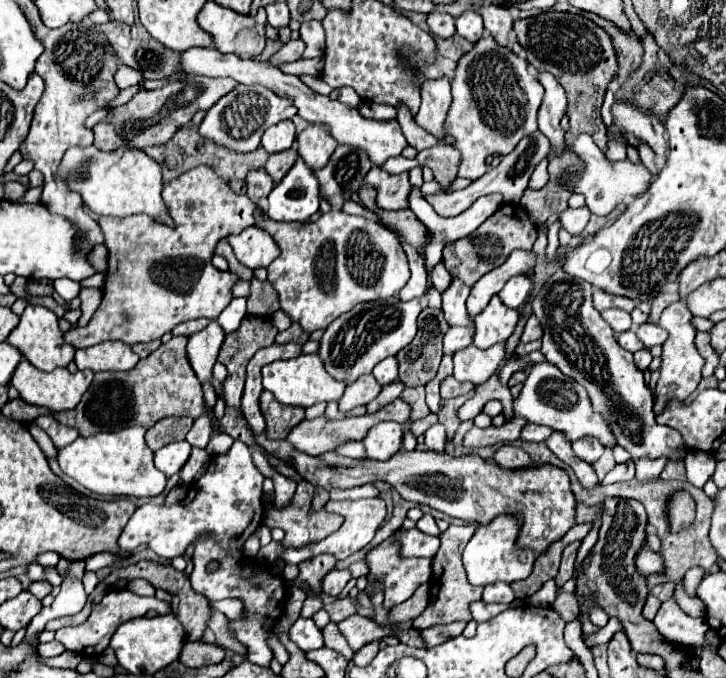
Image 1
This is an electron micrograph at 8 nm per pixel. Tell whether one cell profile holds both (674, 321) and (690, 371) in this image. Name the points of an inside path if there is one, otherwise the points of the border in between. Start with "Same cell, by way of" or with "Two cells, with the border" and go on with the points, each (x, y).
Same cell, by way of (686, 346)

